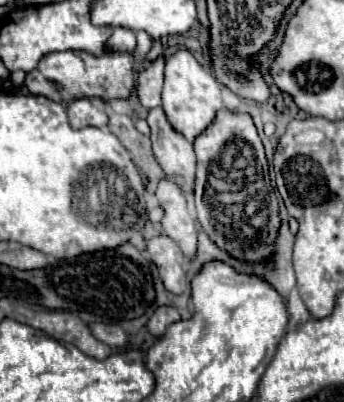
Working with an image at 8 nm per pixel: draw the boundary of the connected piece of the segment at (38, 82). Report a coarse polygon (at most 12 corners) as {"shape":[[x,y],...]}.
{"shape":[[62,51],[26,75],[56,103],[128,99],[130,53]]}

